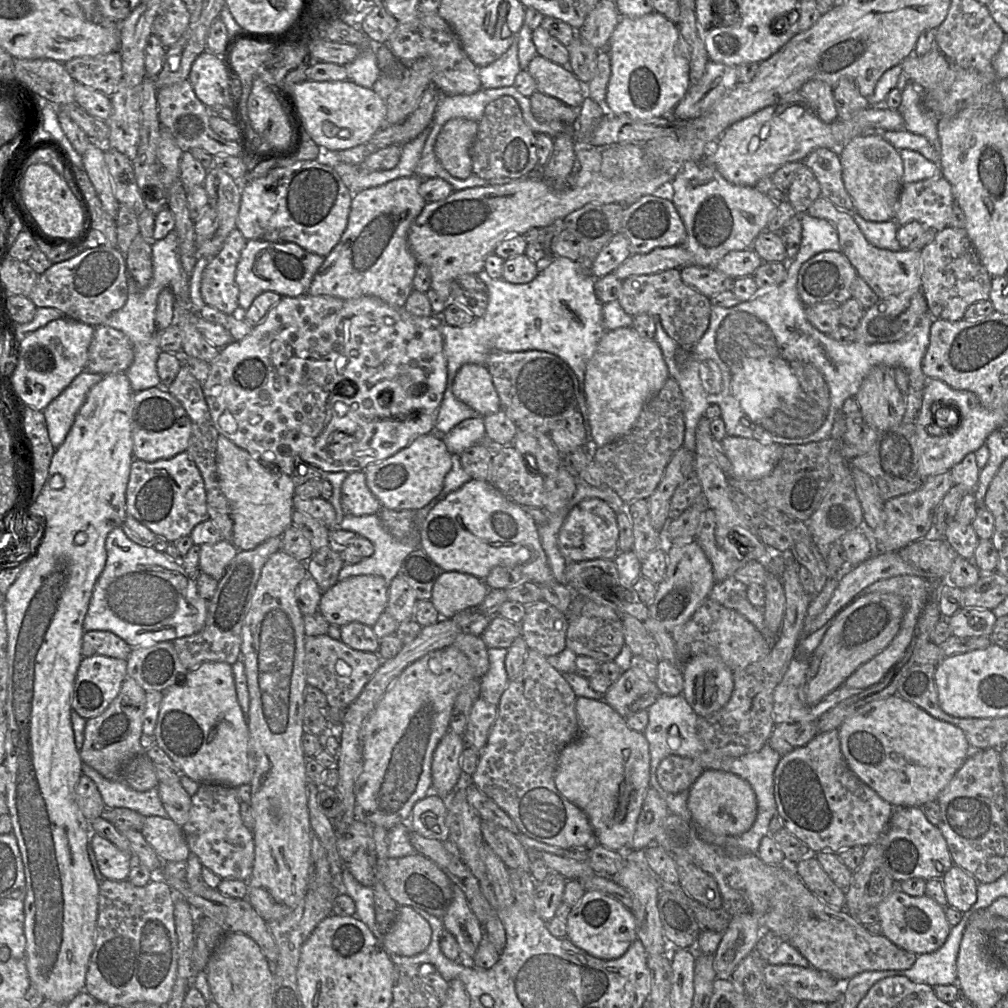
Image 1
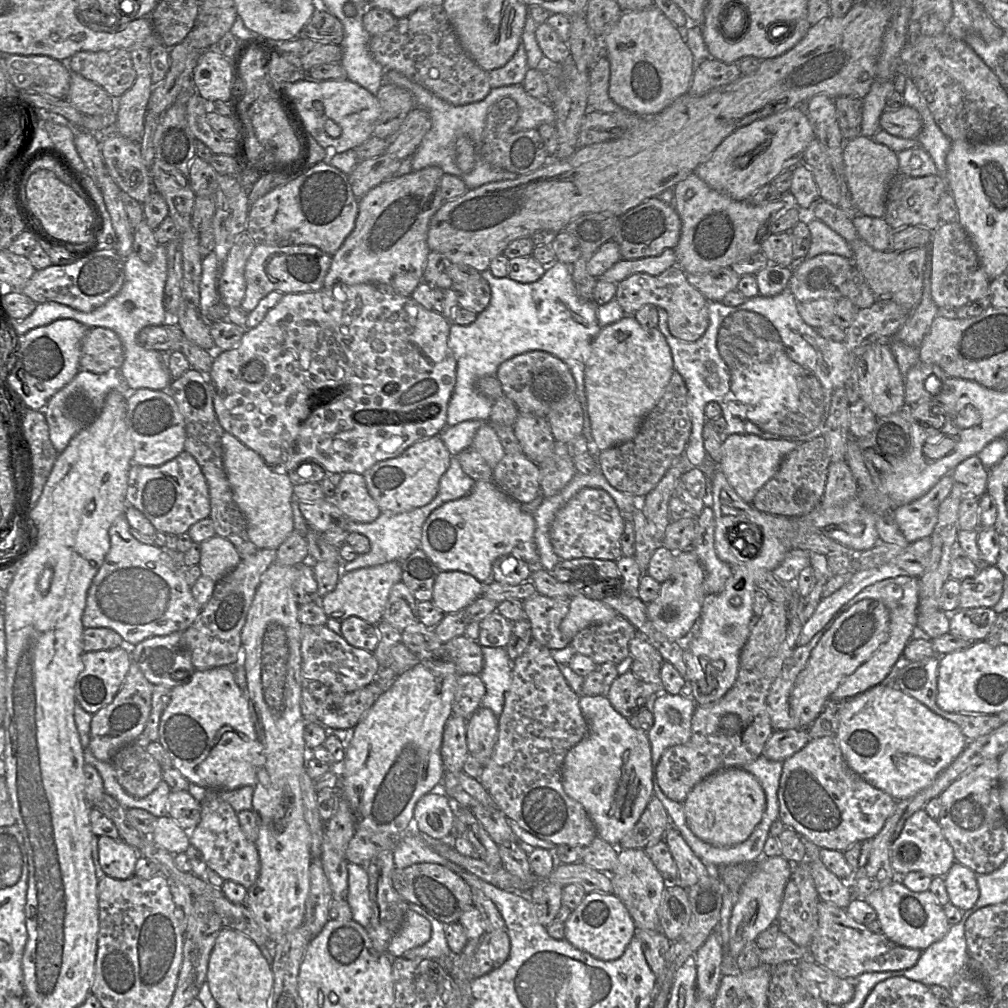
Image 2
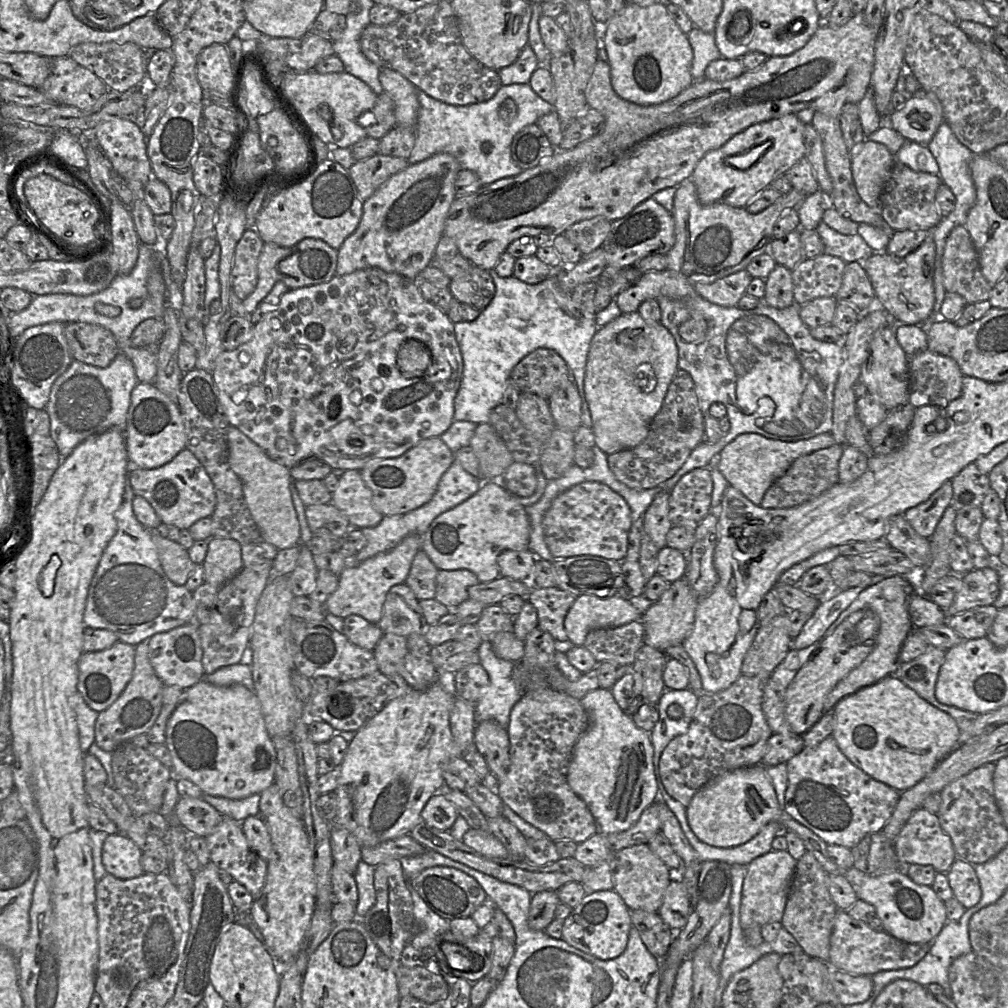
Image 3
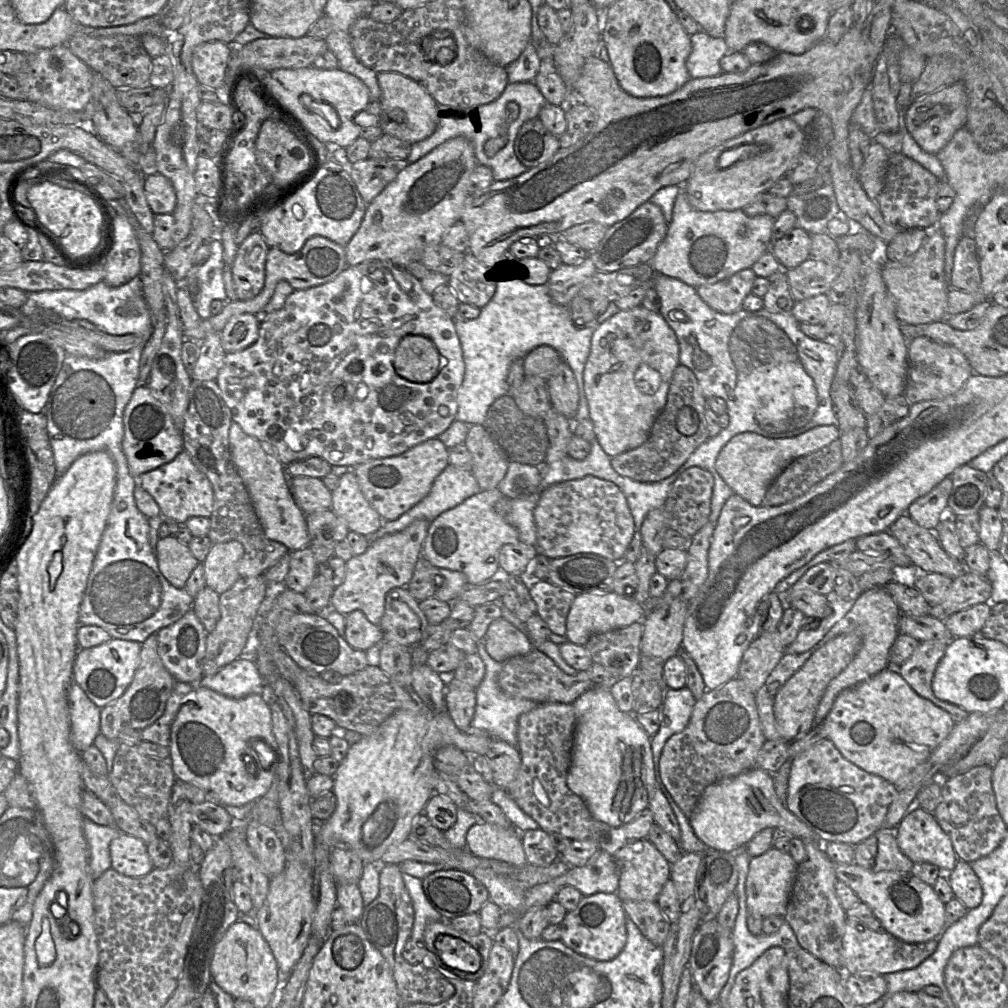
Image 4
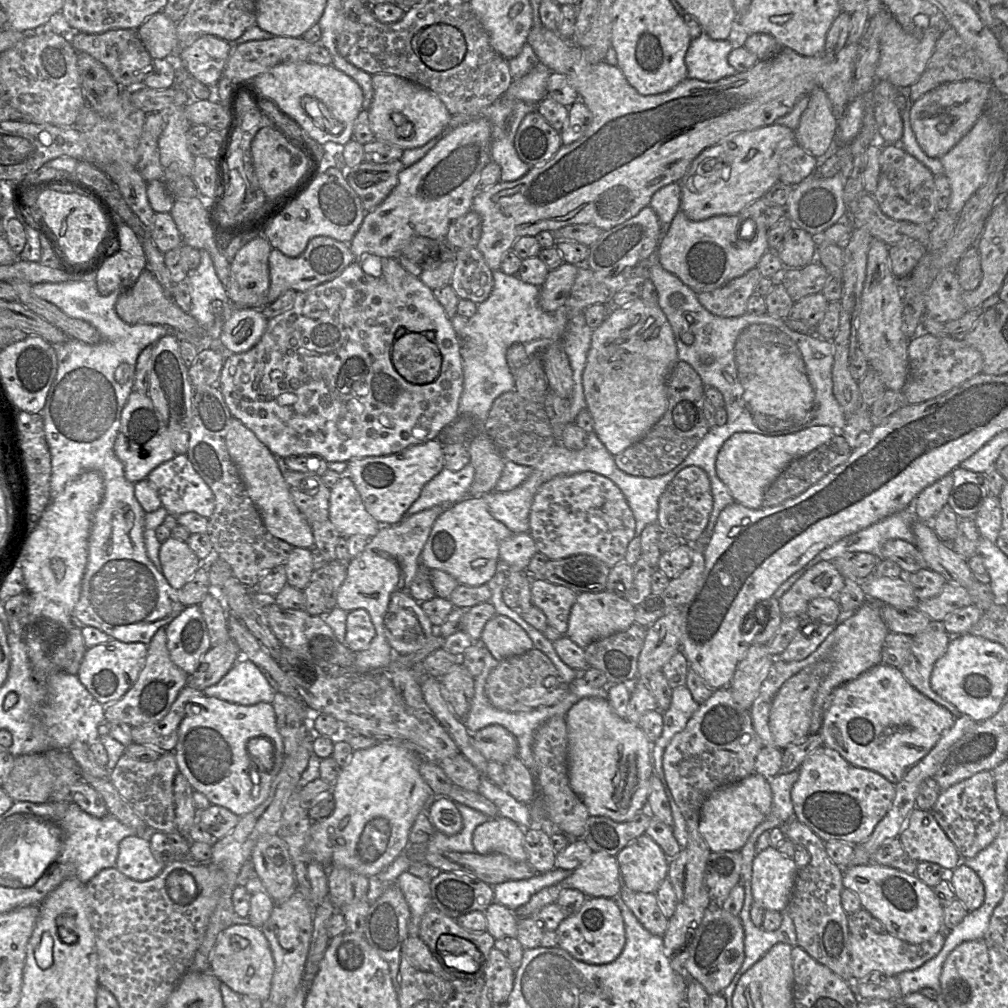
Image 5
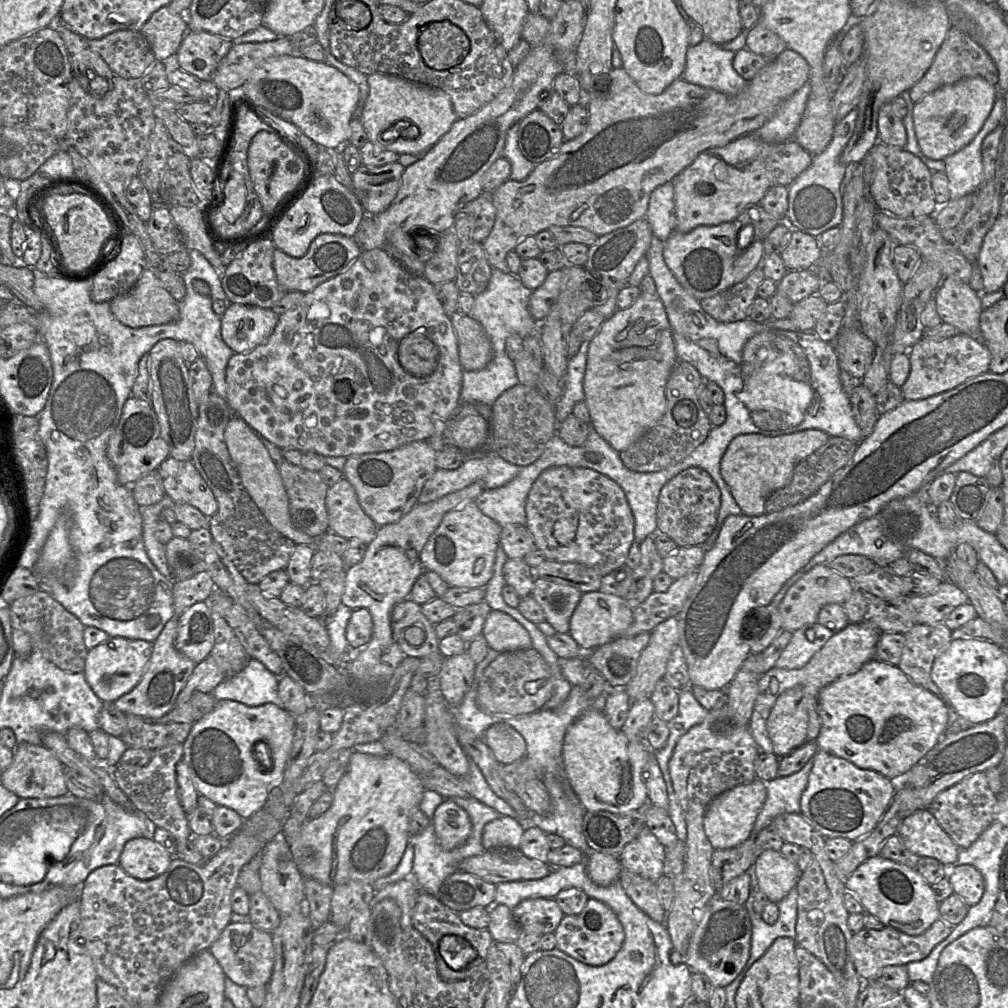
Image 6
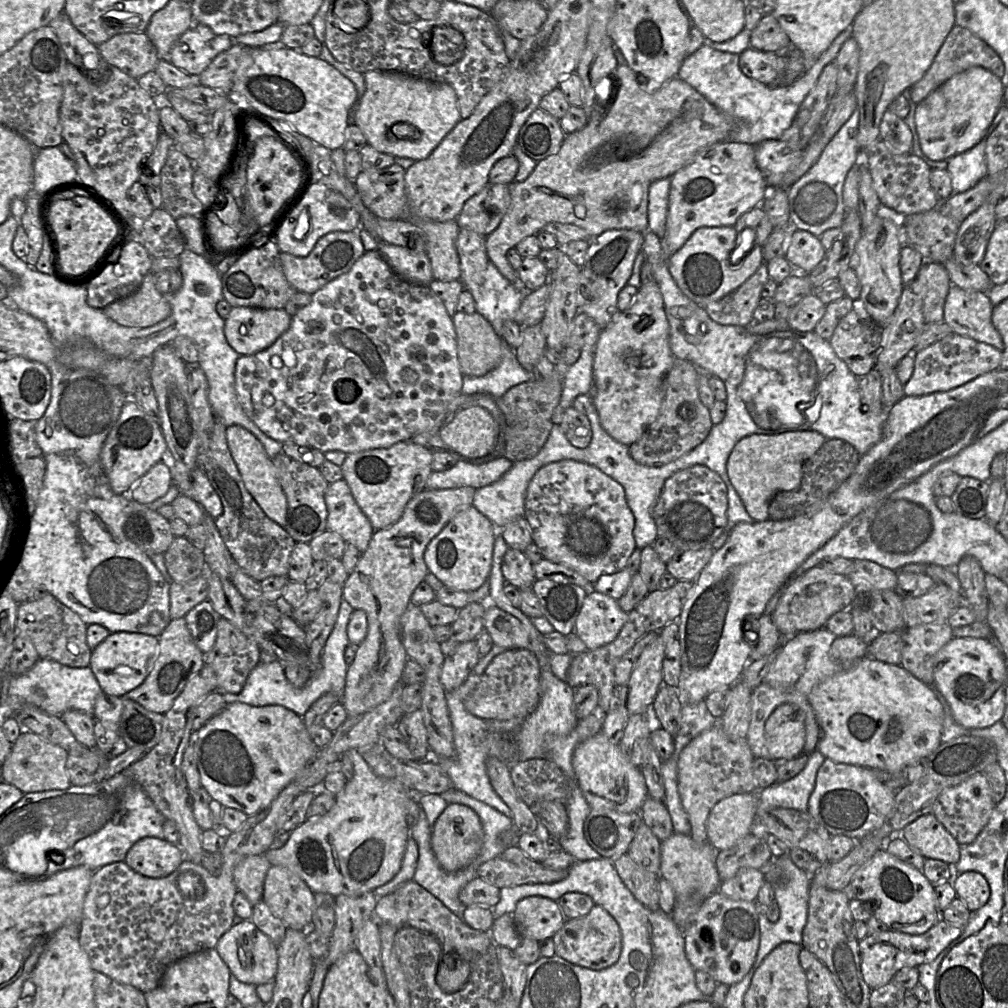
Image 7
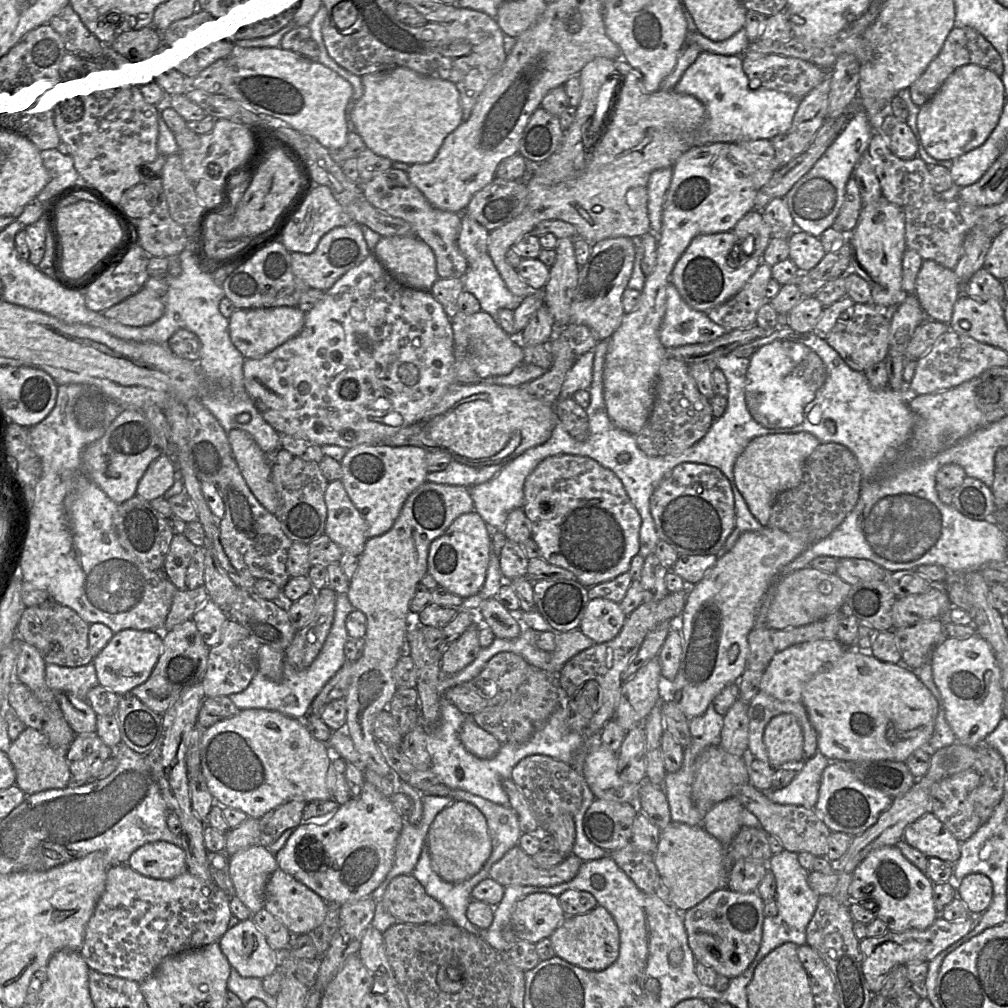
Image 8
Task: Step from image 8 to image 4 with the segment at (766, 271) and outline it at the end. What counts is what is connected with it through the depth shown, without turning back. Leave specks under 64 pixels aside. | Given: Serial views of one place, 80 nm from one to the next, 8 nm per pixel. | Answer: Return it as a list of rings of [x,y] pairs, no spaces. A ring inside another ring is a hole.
[[[747,268],[714,284],[701,285],[696,290],[713,310],[733,314],[742,309],[743,301],[751,293],[756,277],[755,272]]]

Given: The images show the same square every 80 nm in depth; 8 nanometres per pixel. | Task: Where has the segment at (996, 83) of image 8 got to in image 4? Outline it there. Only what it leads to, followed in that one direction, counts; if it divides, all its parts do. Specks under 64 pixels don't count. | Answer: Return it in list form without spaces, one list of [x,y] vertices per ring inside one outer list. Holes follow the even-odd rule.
[[[955,83],[914,100],[905,110],[905,127],[916,143],[927,153],[936,155],[953,137],[954,133],[965,126],[967,119],[967,92],[962,83]]]

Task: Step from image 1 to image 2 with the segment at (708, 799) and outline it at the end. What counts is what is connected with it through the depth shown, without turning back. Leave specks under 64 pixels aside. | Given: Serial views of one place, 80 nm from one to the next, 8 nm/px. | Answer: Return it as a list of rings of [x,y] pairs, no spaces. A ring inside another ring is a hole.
[[[742,767],[719,770],[700,783],[683,802],[686,822],[692,833],[709,844],[728,847],[745,841],[762,819],[765,792],[757,778]]]

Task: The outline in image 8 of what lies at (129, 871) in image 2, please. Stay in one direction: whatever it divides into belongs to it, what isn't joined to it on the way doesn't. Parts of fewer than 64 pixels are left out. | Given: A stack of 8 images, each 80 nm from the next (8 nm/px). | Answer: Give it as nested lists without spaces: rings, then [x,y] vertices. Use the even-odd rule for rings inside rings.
[[[166,841],[142,845],[130,855],[127,864],[144,876],[163,880],[174,879],[187,871],[184,850]]]

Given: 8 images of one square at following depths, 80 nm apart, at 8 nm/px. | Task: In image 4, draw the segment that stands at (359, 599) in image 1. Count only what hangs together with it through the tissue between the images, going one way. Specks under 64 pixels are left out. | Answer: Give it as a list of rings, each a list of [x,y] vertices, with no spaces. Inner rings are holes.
[[[425,519],[414,521],[402,531],[385,535],[372,542],[361,555],[355,555],[346,563],[346,575],[343,583],[335,588],[330,608],[348,615],[360,610],[368,620],[380,626],[385,611],[388,592],[394,588],[407,587],[418,559],[422,556],[424,541],[431,522]]]

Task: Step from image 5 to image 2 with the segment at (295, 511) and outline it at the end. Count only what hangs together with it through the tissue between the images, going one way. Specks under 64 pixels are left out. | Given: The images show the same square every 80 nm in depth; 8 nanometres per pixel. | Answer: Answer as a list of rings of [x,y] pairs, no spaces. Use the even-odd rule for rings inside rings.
[[[224,432],[222,436],[223,465],[231,486],[233,499],[247,520],[247,532],[250,540],[258,549],[278,549],[295,530],[292,499],[294,484],[288,473],[274,471],[257,452],[248,448],[235,436]]]

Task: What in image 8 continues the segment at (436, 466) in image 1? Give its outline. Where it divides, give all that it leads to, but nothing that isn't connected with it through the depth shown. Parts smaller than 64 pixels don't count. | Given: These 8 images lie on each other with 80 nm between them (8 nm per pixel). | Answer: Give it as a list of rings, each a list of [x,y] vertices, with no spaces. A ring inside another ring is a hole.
[[[362,444],[348,449],[340,462],[341,481],[367,524],[367,539],[388,532],[409,495],[426,481],[427,455],[425,449],[412,445]]]

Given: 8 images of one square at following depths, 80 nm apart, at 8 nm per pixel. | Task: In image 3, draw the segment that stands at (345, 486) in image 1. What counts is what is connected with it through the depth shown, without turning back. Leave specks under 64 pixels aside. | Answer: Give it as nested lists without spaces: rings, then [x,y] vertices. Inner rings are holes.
[[[346,470],[339,476],[331,503],[346,516],[351,528],[375,527],[385,516],[374,507],[371,490],[360,470]]]

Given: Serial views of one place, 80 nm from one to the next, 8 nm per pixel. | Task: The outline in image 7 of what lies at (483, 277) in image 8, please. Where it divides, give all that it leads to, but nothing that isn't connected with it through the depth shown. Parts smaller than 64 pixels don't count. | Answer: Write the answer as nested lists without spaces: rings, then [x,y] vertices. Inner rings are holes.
[[[490,261],[484,272],[484,281],[468,287],[475,301],[476,312],[482,315],[501,337],[505,321],[514,320],[525,291],[508,281]]]

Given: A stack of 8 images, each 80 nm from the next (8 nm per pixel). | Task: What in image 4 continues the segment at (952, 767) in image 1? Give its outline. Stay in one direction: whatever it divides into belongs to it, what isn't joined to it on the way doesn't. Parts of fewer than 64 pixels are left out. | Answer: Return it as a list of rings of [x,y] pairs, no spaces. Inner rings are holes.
[[[887,667],[843,690],[822,724],[827,738],[846,759],[895,784],[929,758],[956,722],[947,711],[920,696],[899,672]]]

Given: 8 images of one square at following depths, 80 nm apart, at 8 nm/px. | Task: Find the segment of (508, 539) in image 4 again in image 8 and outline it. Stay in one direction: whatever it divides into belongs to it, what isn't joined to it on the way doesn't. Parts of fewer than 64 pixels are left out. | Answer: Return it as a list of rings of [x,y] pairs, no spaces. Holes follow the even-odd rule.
[[[475,511],[458,516],[443,535],[435,539],[428,554],[428,573],[440,587],[464,598],[477,594],[484,585],[491,558],[491,529]]]

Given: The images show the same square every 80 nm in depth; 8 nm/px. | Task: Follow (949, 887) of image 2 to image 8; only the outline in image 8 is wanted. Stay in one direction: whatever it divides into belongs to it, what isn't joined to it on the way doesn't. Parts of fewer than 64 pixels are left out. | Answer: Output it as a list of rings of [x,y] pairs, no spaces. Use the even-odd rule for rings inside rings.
[[[985,874],[966,875],[958,887],[957,895],[973,915],[981,915],[991,904],[993,898],[992,881]]]

